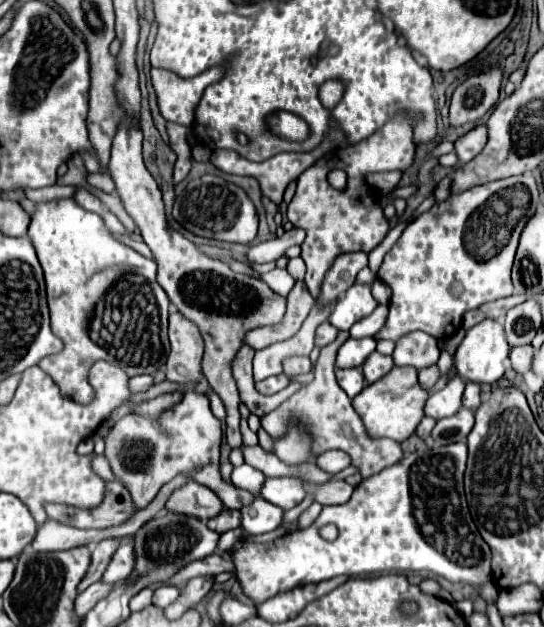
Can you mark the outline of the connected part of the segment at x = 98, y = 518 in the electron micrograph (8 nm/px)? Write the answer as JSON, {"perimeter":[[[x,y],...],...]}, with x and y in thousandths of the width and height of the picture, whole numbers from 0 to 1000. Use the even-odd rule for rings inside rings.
{"perimeter":[[[193,767],[193,774],[197,780],[189,799],[178,809],[149,812],[131,805],[90,802],[83,805],[86,825],[145,844],[193,844],[230,834],[248,821],[252,812],[241,799],[237,783],[219,767]]]}

